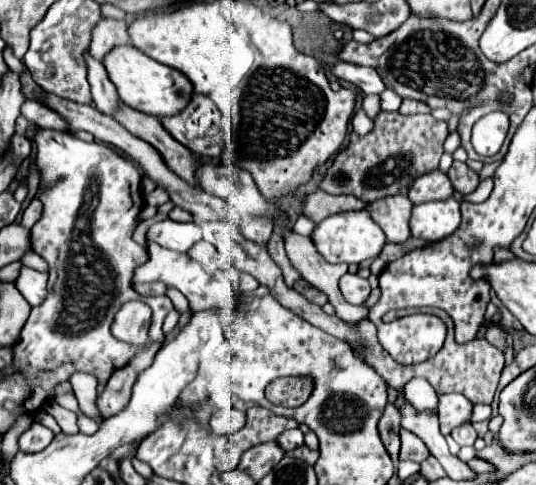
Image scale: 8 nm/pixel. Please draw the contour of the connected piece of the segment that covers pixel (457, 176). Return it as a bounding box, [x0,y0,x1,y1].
[448,161,480,195]

